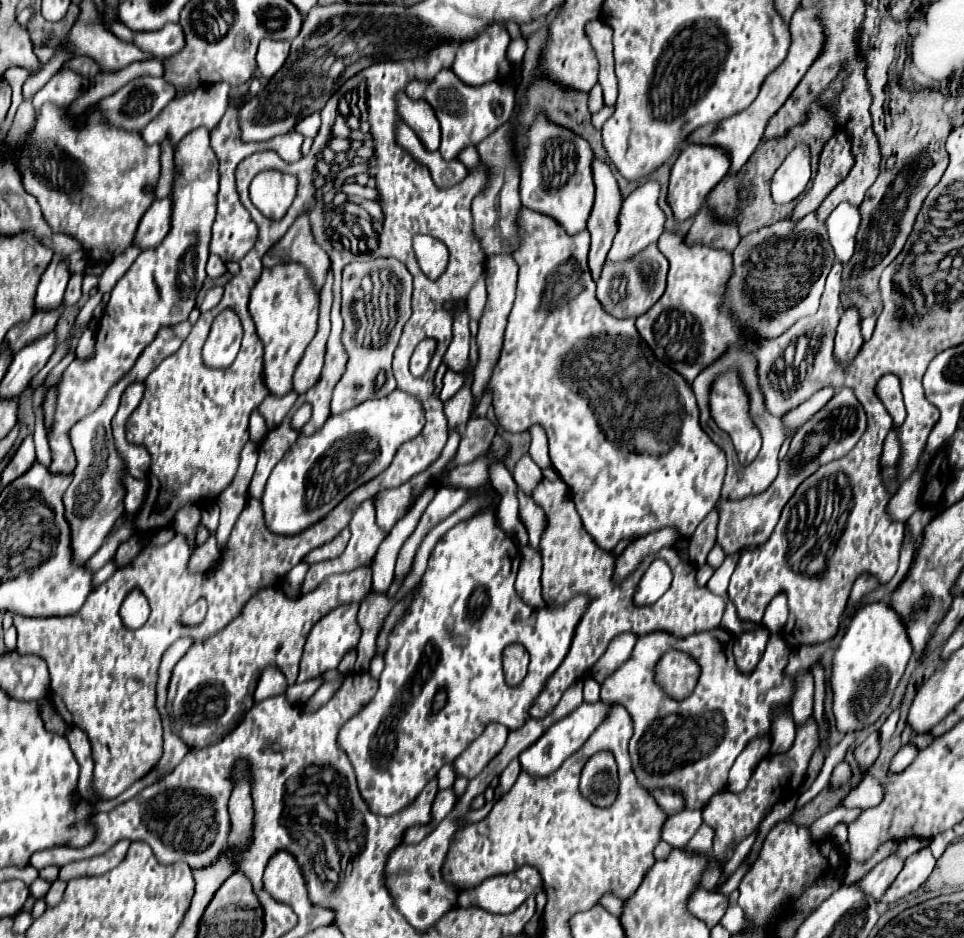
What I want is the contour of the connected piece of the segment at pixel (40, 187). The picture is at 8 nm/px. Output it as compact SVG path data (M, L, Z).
M52 105L42 107L38 111L36 135L32 131L28 143L18 151L16 157L22 169L24 187L38 199L44 219L52 231L60 231L78 239L88 259L92 263L104 265L106 253L110 263L116 255L130 247L144 211L148 211L156 199L156 185L160 179L160 147L146 145L140 133L104 127L98 113L94 113L82 129L78 129L74 121L76 119L66 117L64 109L56 109Z

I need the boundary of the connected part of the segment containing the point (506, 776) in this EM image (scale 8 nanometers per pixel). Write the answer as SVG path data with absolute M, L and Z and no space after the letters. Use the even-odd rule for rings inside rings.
M514 759L514 761L500 773L500 783L498 783L498 787L496 787L496 799L500 799L502 795L506 795L506 793L510 791L510 787L514 785L518 773L520 773L520 765L518 765L518 761Z

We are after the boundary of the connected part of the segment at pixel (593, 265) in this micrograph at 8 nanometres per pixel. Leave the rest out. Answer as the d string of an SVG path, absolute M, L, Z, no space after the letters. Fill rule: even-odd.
M596 159L592 165L594 185L596 185L596 201L588 219L588 231L592 235L592 247L588 255L588 265L592 271L592 279L596 281L602 273L602 263L610 251L610 243L618 233L618 211L622 209L622 195L618 191L618 183L610 171L610 167Z

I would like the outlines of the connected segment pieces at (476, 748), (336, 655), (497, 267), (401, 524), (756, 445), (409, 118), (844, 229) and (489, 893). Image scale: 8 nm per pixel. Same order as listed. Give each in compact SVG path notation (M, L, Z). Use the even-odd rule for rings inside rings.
M488 723L482 735L474 739L474 743L470 743L470 747L462 755L458 755L458 759L454 759L452 767L456 775L466 779L480 775L482 769L500 753L508 734L508 728L502 727L500 723Z
M348 603L348 605L340 605L336 609L332 609L328 615L324 615L310 631L306 645L304 645L304 653L302 653L302 661L300 661L300 675L296 683L304 683L310 681L314 677L318 677L320 673L338 667L338 663L342 661L344 653L352 647L356 647L358 639L360 639L360 627L356 623L356 613L358 613L358 603Z
M492 255L486 261L486 287L488 287L488 303L484 309L484 317L480 319L480 329L476 335L478 343L478 353L480 361L474 367L474 383L472 383L472 395L474 395L474 407L480 403L482 393L490 381L490 371L494 367L494 361L498 361L498 355L502 351L502 339L504 339L504 329L506 329L506 319L514 303L514 293L516 293L516 273L518 265L510 255Z
M430 487L428 491L424 491L424 495L420 495L416 499L416 503L412 505L412 509L396 523L396 527L384 539L384 545L378 549L378 553L376 553L374 561L372 561L372 573L374 573L372 591L386 593L388 587L392 585L394 563L396 563L398 551L400 551L402 543L406 541L406 537L410 535L410 531L414 531L420 515L424 513L424 509L430 503L430 499L434 497L434 493L436 493L436 487Z
M726 373L722 377L718 377L712 385L712 395L710 395L710 413L716 421L716 425L720 429L724 429L732 441L734 441L734 447L736 447L736 453L738 453L738 459L742 465L748 465L750 461L754 461L754 457L758 455L760 451L760 445L762 445L762 437L760 437L760 431L756 429L756 425L752 423L750 415L748 415L748 397L744 393L744 387L738 379L738 375L734 373Z
M404 92L396 95L398 111L408 127L414 129L418 139L424 143L426 149L434 151L439 149L441 130L438 119L434 115L434 109L424 99L410 99Z
M840 203L826 219L826 231L830 245L834 249L836 261L848 263L856 247L856 231L860 225L858 207L850 203Z
M520 867L514 873L482 881L470 891L458 895L458 907L480 907L490 913L510 913L528 895L540 891L540 873L534 867Z

